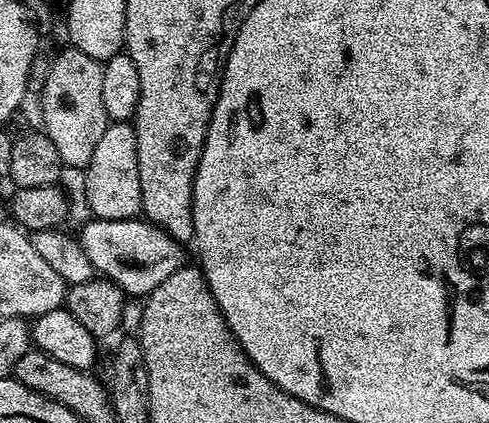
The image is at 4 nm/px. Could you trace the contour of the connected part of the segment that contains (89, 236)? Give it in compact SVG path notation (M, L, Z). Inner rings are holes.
M144 219L132 221L99 221L89 222L79 232L83 251L93 264L96 272L106 281L114 281L122 293L133 299L144 299L149 296L163 279L175 275L175 271L186 268L186 246L167 235L157 225Z

